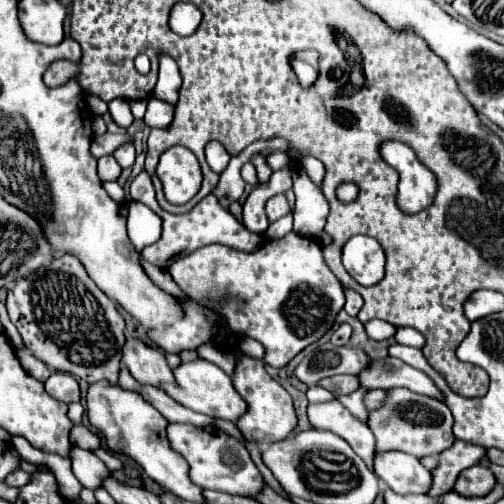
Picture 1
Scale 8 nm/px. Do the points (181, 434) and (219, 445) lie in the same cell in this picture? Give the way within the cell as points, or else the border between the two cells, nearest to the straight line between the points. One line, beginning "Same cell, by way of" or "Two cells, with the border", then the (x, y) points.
Same cell, by way of (182, 434), (201, 452)

